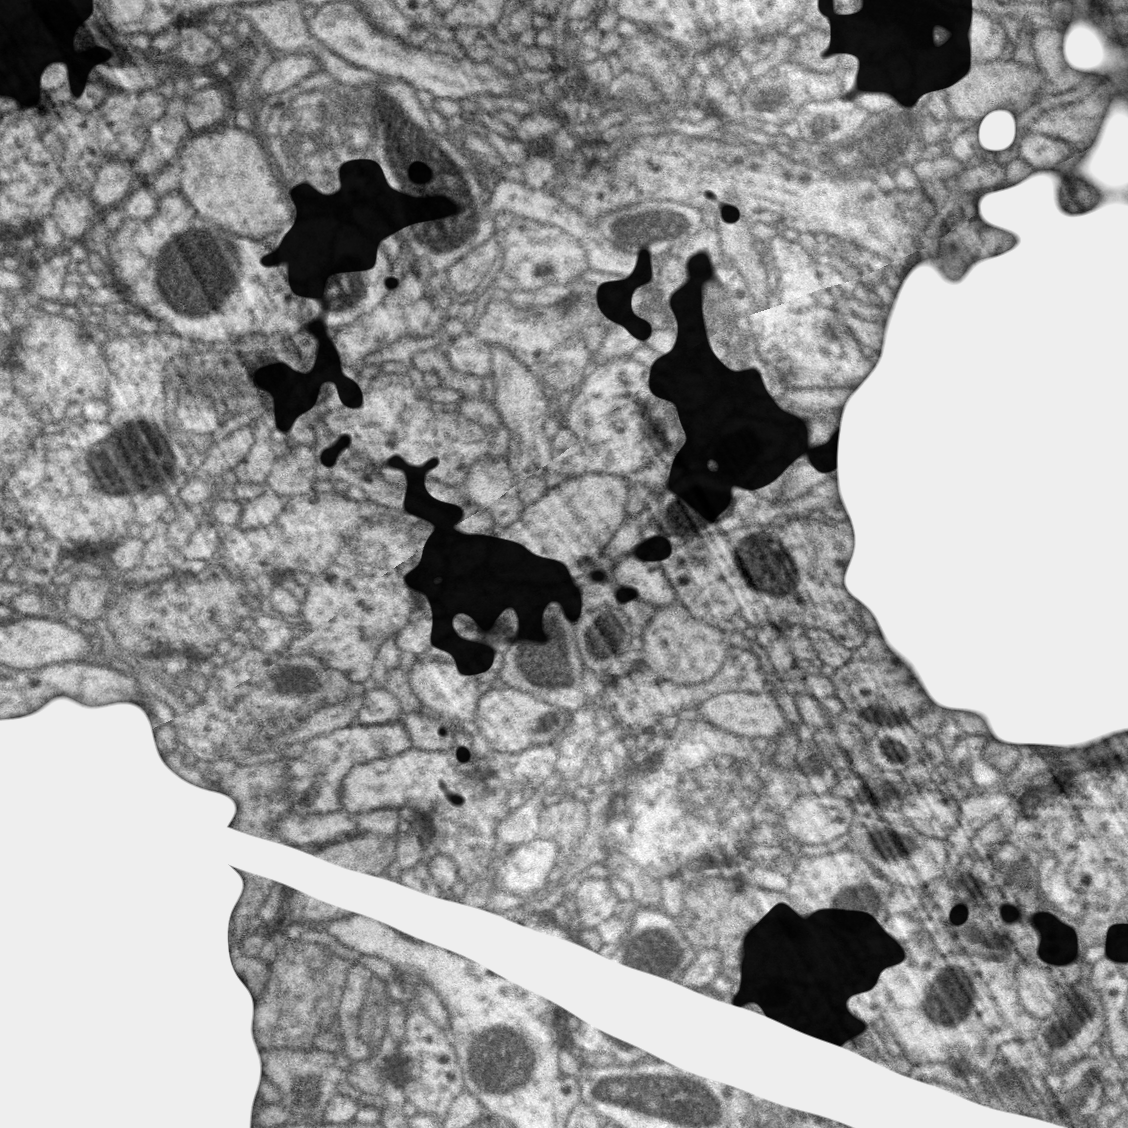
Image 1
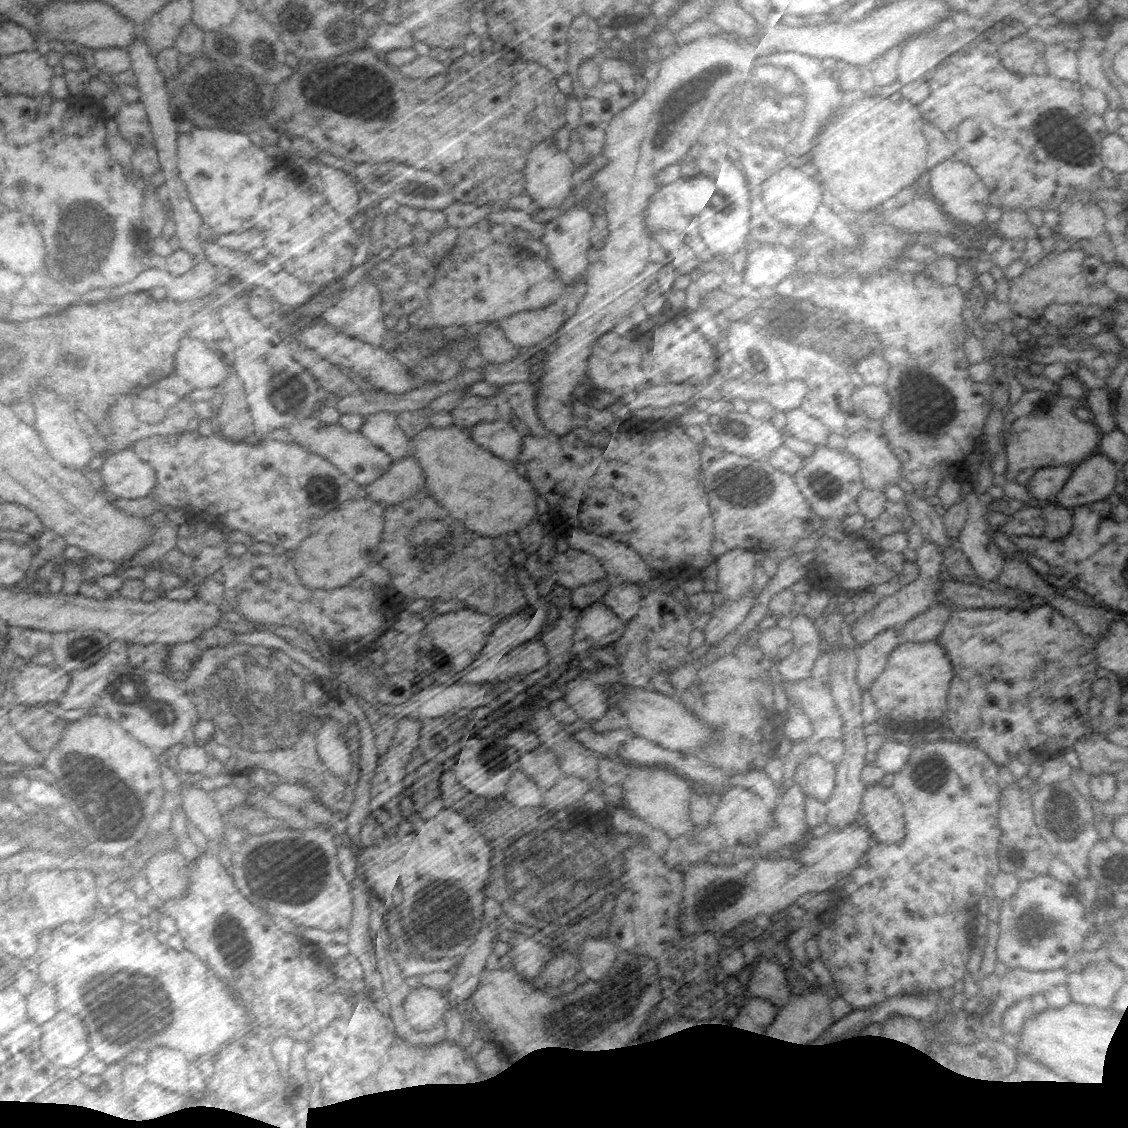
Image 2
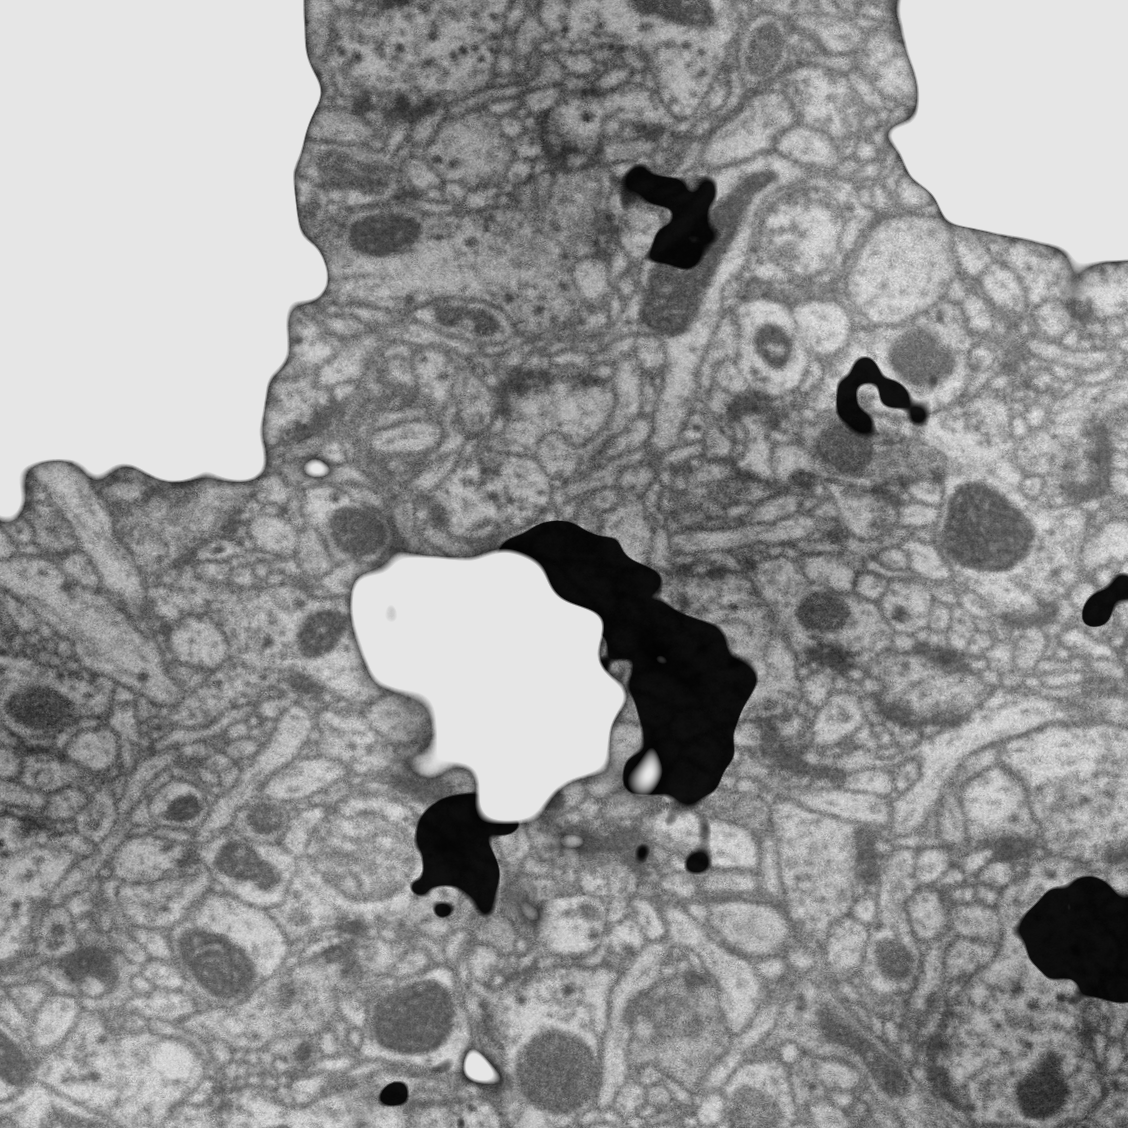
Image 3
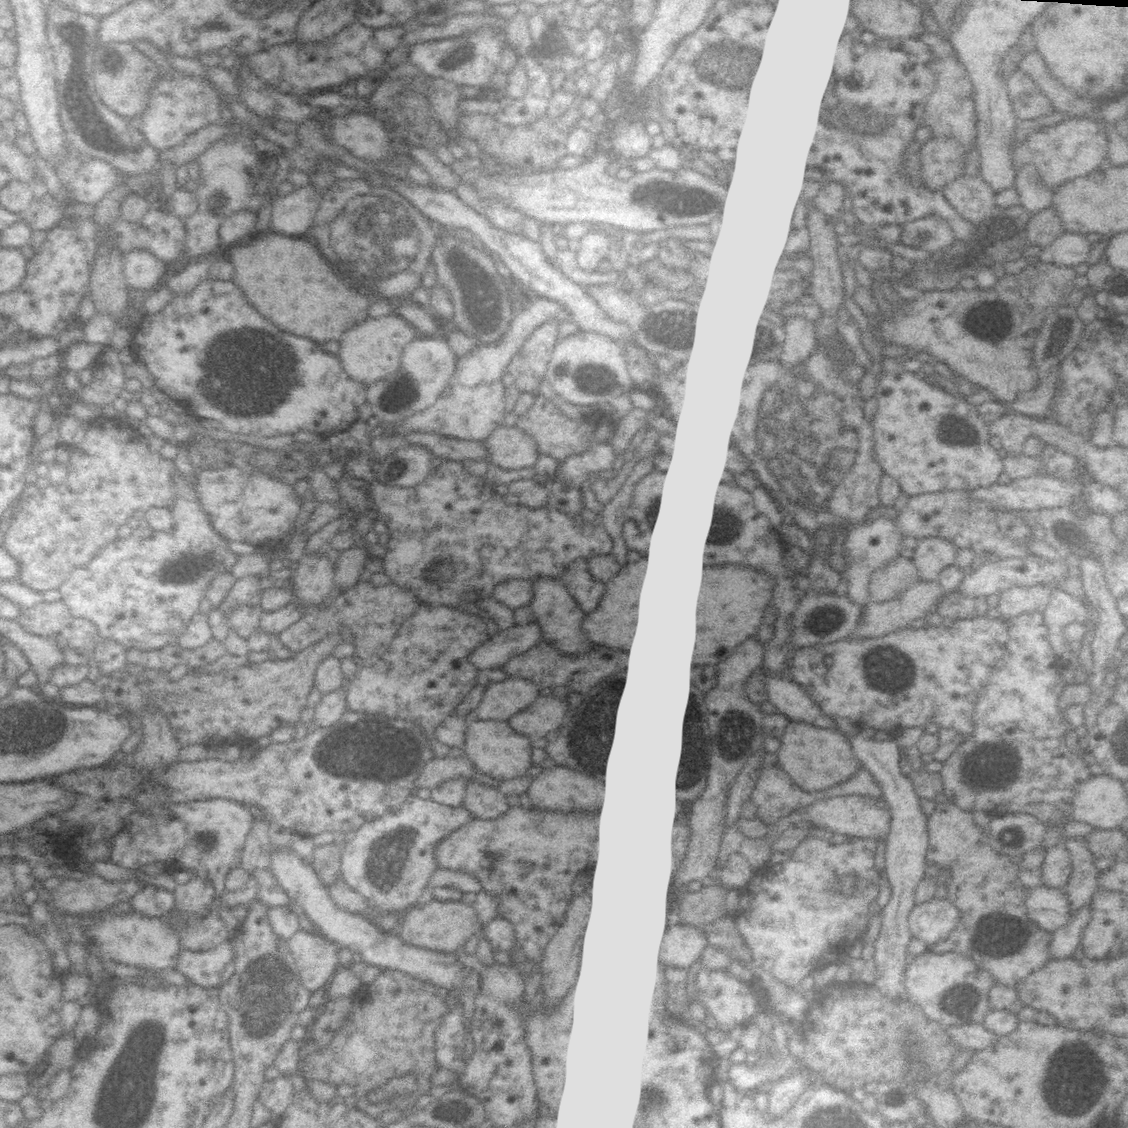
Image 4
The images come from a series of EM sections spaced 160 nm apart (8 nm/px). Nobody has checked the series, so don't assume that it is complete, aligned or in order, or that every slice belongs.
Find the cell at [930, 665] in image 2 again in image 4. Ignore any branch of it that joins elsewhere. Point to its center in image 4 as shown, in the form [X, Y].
[210, 836]

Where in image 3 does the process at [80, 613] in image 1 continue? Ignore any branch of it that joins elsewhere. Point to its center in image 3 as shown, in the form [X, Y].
[1028, 653]

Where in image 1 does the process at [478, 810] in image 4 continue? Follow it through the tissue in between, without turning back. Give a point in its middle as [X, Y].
[425, 734]

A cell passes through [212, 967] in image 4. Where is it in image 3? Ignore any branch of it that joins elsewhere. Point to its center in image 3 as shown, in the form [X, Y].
[928, 917]

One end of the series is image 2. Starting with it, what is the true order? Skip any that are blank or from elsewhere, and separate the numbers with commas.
2, 3, 1, 4

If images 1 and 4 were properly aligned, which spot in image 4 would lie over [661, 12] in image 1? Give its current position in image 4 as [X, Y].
[693, 118]

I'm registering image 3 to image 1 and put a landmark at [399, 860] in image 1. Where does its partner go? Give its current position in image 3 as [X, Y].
[676, 911]

